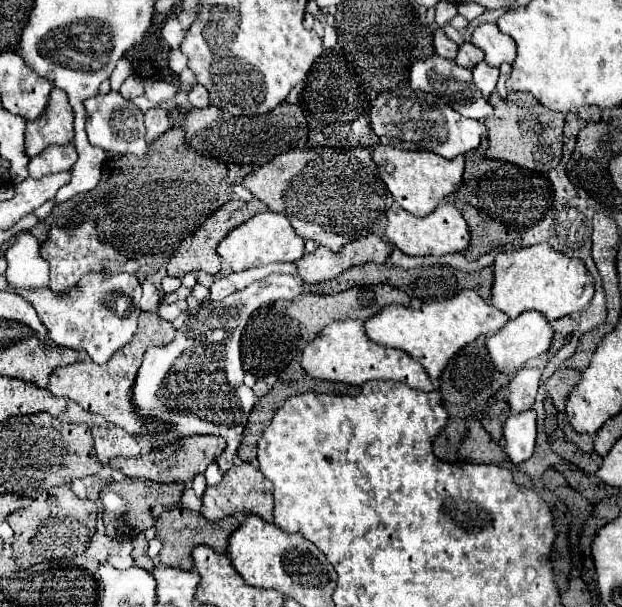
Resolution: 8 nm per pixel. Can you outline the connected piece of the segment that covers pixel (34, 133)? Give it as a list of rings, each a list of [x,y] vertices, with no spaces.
[[[51,90],[49,104],[41,116],[27,124],[25,130],[25,154],[29,158],[37,156],[51,144],[73,142],[73,108],[61,90]]]

